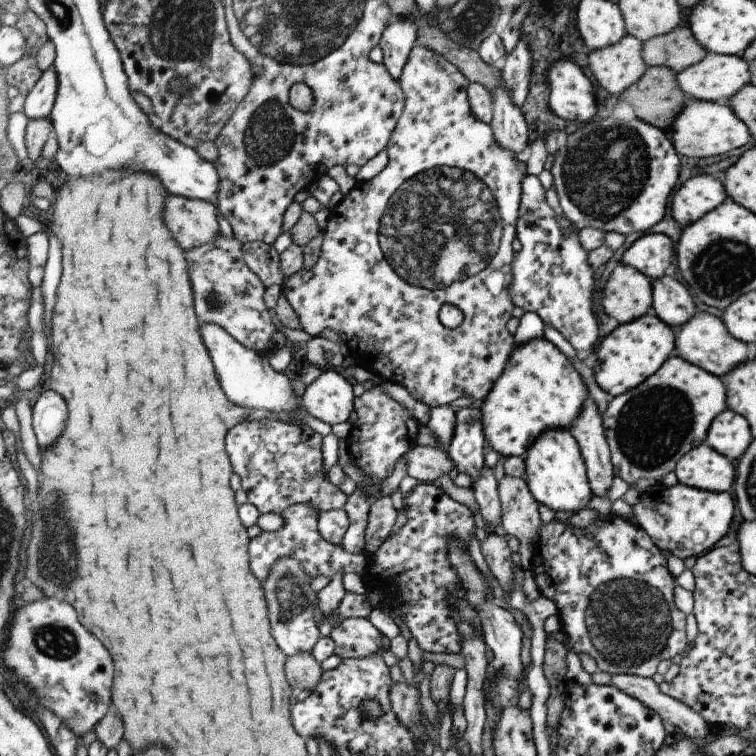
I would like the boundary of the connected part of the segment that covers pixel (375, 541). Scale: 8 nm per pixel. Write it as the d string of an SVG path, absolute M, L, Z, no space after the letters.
M382 496L371 505L366 530L367 542L364 548L367 555L372 555L383 546L391 535L391 528L395 526L395 518L397 518L397 508L393 506L391 496Z

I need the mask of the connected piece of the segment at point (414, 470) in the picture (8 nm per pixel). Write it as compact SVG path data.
M416 445L405 456L408 474L419 482L438 484L439 478L453 470L454 460L443 446Z

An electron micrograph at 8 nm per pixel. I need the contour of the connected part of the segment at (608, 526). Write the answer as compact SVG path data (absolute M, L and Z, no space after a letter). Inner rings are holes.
M612 513L598 516L586 528L575 528L556 519L542 525L532 558L536 583L543 595L556 602L562 632L568 639L566 646L577 655L592 657L603 672L650 677L659 672L659 648L661 660L684 651L685 620L689 618L673 604L671 592L675 582L665 566L665 556L657 547L637 522Z

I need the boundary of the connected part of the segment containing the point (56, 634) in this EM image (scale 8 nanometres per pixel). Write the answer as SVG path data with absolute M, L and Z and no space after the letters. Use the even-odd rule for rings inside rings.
M44 596L38 601L19 607L14 612L13 622L8 630L2 659L10 673L32 689L40 705L61 718L69 730L72 730L79 738L89 734L91 730L95 732L96 726L113 709L111 698L113 674L115 674L113 658L109 650L103 646L103 642L97 640L97 636L93 636L79 622L77 610L67 602Z

